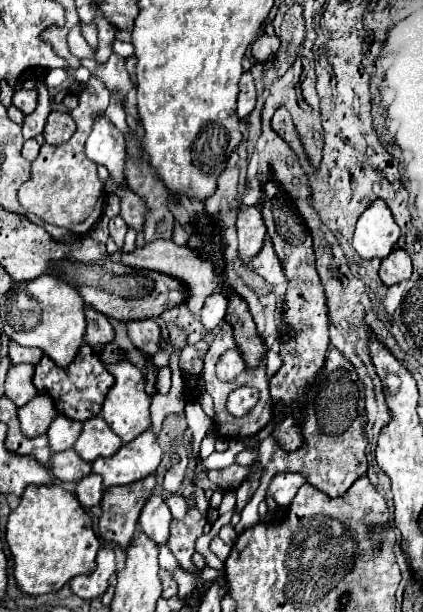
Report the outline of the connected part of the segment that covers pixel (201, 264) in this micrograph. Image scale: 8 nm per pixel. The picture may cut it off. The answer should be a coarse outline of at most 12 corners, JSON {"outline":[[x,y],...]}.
{"outline":[[164,239],[112,259],[170,275],[200,313],[222,277],[210,257]]}

